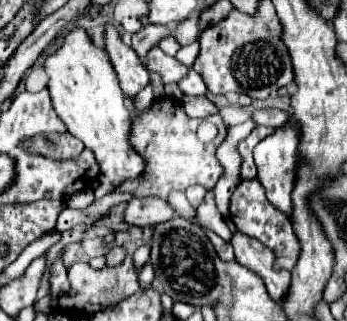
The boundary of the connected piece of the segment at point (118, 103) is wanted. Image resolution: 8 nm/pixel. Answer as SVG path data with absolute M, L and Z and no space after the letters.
M75 27L65 37L57 53L45 59L43 69L49 75L47 89L59 119L65 123L71 135L81 139L83 145L95 153L101 169L101 187L95 191L95 197L103 197L111 193L121 181L137 177L145 163L127 141L131 129L131 113L125 105L125 95L119 89L119 81L107 51L97 47L85 29Z

